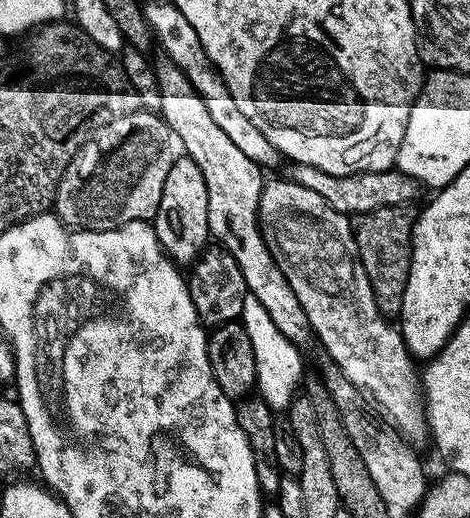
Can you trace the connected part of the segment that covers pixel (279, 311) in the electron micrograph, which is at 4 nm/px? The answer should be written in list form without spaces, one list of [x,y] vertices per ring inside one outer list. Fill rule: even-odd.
[[[168,60],[156,63],[157,87],[161,93],[160,115],[179,136],[181,149],[195,164],[199,164],[199,172],[203,172],[203,180],[207,180],[207,220],[209,233],[220,245],[225,247],[231,256],[235,256],[235,264],[239,264],[239,272],[243,272],[245,289],[253,295],[266,310],[267,316],[275,324],[282,337],[298,348],[304,348],[315,335],[309,329],[309,321],[299,304],[299,296],[291,292],[291,284],[287,284],[287,276],[275,264],[271,252],[261,235],[261,225],[257,219],[259,212],[259,196],[263,185],[262,167],[243,156],[237,145],[223,133],[223,128],[211,120],[211,112],[207,112],[207,104],[195,92],[191,80],[176,64]]]

